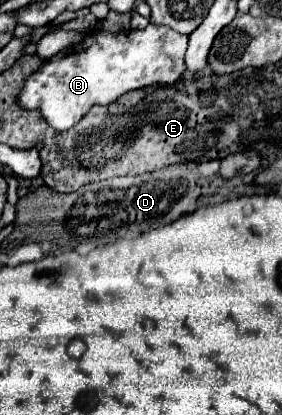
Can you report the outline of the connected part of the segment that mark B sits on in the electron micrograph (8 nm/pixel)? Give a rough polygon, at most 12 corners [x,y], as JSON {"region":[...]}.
{"region":[[164,25],[90,31],[26,79],[22,105],[74,127],[94,105],[184,73]]}

